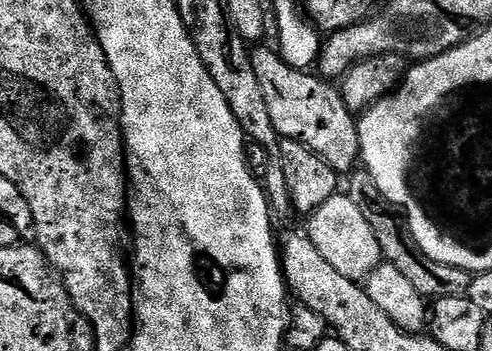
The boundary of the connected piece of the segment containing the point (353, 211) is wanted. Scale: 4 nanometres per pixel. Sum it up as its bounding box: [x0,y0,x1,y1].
[308,192,384,283]

